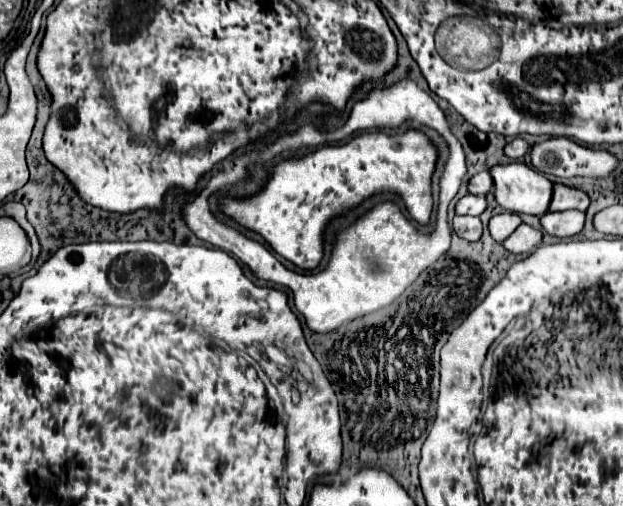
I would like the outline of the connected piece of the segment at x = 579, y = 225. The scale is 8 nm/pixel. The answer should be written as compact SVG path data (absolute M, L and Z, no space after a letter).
M563 211L563 213L547 213L541 217L541 225L549 235L555 237L571 237L583 229L585 213L581 211Z

